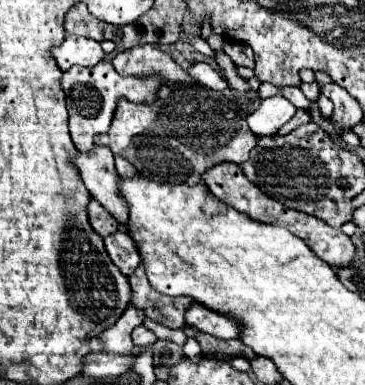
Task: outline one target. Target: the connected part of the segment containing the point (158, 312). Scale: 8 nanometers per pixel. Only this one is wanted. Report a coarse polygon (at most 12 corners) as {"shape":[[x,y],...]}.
{"shape":[[144,265],[130,277],[132,303],[148,319],[184,325],[192,299],[158,293]]}

